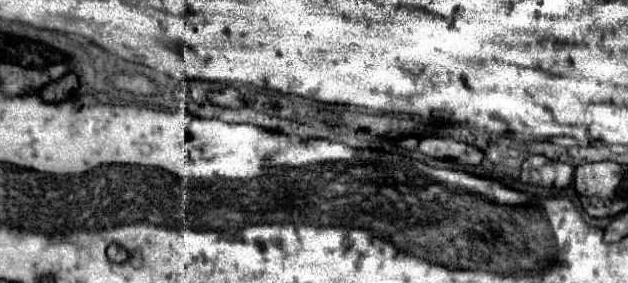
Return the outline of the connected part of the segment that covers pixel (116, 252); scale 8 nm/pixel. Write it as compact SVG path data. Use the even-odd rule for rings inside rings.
M111 244L107 248L107 256L109 256L111 262L125 262L129 258L129 252L123 246L119 246L119 244Z

